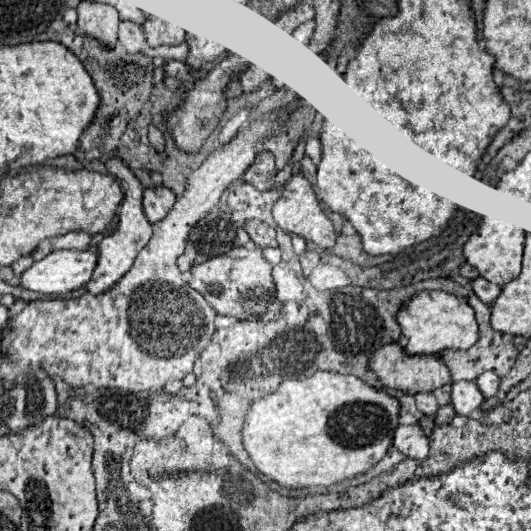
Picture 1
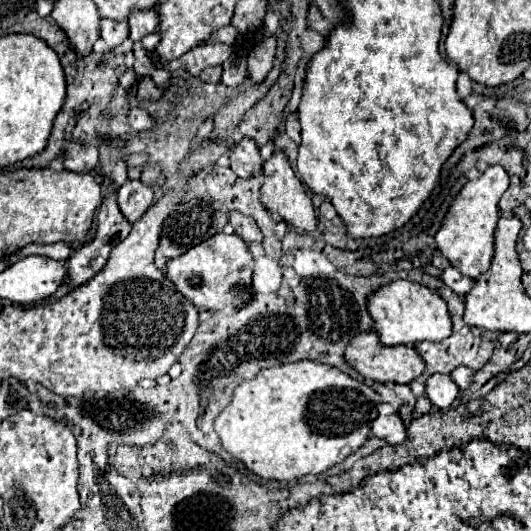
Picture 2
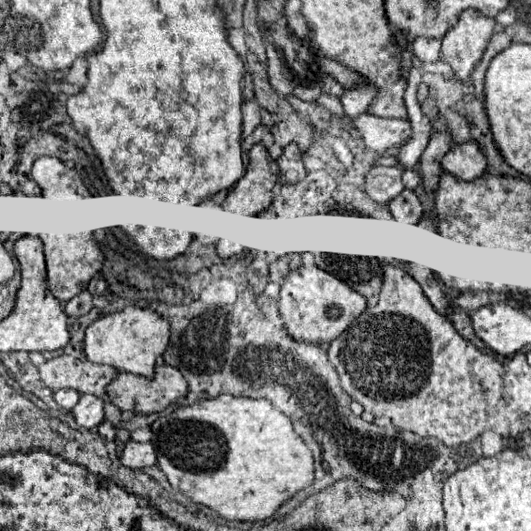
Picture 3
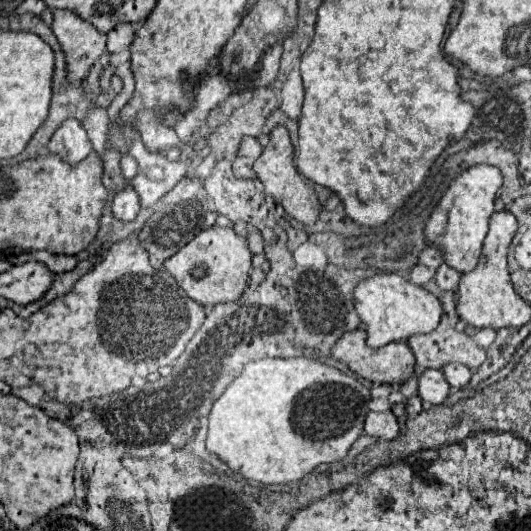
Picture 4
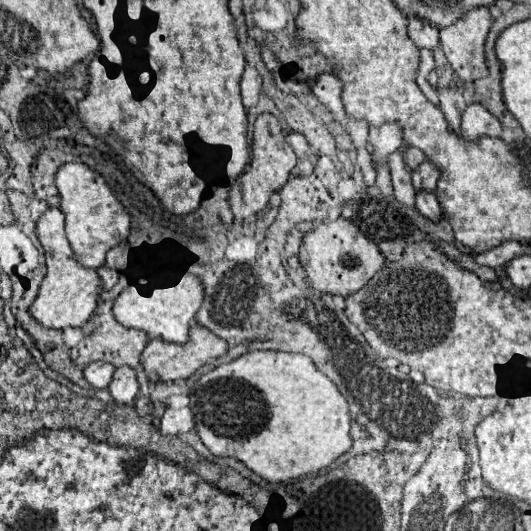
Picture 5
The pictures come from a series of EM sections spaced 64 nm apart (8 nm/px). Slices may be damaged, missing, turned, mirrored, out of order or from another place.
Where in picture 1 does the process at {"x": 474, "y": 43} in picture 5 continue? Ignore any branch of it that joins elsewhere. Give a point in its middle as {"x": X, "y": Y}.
{"x": 98, "y": 21}

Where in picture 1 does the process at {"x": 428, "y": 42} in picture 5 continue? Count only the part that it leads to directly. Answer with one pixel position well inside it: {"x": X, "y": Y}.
{"x": 132, "y": 37}

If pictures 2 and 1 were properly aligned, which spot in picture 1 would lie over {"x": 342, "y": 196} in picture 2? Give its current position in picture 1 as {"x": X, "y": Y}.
{"x": 362, "y": 209}

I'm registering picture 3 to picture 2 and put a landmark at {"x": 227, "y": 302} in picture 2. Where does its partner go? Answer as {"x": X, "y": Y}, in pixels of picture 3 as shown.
{"x": 302, "y": 337}

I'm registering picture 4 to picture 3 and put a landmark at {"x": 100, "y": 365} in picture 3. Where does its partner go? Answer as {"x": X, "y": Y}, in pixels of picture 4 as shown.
{"x": 428, "y": 338}

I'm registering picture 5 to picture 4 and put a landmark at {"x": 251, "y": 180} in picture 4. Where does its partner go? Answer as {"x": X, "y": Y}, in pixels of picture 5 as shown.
{"x": 296, "y": 175}

